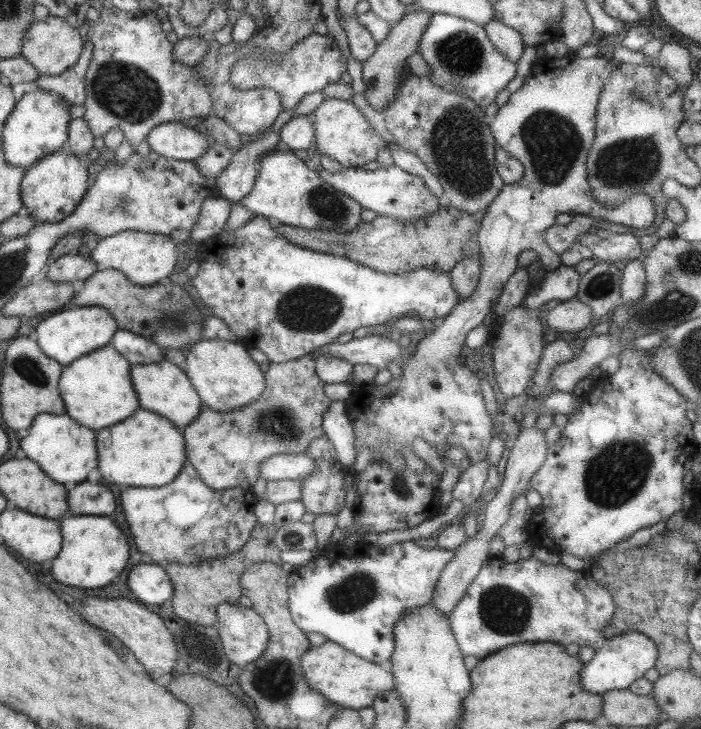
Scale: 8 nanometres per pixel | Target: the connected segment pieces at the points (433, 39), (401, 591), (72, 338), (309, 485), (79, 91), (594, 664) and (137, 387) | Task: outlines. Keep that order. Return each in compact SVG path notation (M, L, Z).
M432 13L427 29L424 30L423 35L420 37L417 52L430 67L431 75L428 75L428 78L436 86L439 86L446 92L465 96L480 107L486 107L488 104L491 104L495 100L497 93L505 89L516 74L516 64L507 60L502 53L499 53L491 45L485 30L481 26L469 20L450 16L450 14Z
M400 541L390 546L375 548L369 546L369 556L345 556L337 554L333 558L331 550L319 552L313 563L297 567L296 576L288 584L288 609L293 623L303 633L317 633L363 660L387 665L393 652L392 629L395 620L403 612L411 612L430 602L435 583L445 564L453 558L455 551L444 551L433 547L425 549L412 541Z
M72 307L51 314L35 328L36 343L45 356L59 362L64 367L80 356L109 345L113 333L118 329L116 320L106 308Z
M319 436L307 444L305 453L315 461L313 472L301 481L304 510L313 515L337 515L345 503L342 465L337 460L333 444Z
M90 41L84 46L73 66L66 68L58 76L40 75L33 88L55 93L73 105L82 105L85 100L84 77L93 51Z
M639 632L607 637L601 648L595 650L592 658L583 664L579 683L585 691L600 695L613 689L627 689L632 682L643 677L649 668L654 667L656 660L655 643Z
M165 359L151 364L130 364L129 377L133 391L137 395L139 408L166 418L180 429L187 426L199 414L201 399L191 386L182 366Z

